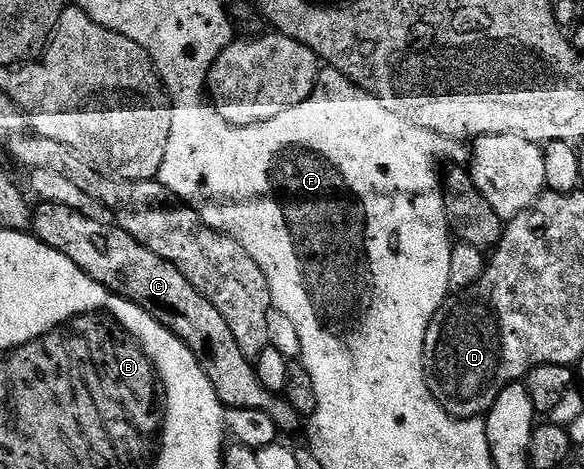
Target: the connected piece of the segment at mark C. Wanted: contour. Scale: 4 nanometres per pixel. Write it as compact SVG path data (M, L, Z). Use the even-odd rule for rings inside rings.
M39 201L31 214L30 232L41 243L53 247L53 251L61 251L65 259L73 259L89 279L101 283L101 287L118 297L132 301L153 315L157 323L180 337L199 358L217 391L217 399L221 399L228 410L255 409L269 415L280 434L291 433L298 427L299 417L286 401L288 398L261 387L252 358L246 357L241 347L237 347L237 339L229 323L225 323L225 315L221 315L221 311L217 311L217 307L213 307L213 303L209 303L209 299L205 299L205 295L181 275L176 265L137 243L133 235L111 221L89 219L89 215L81 215L81 211L73 211L73 207L61 207L61 203Z

